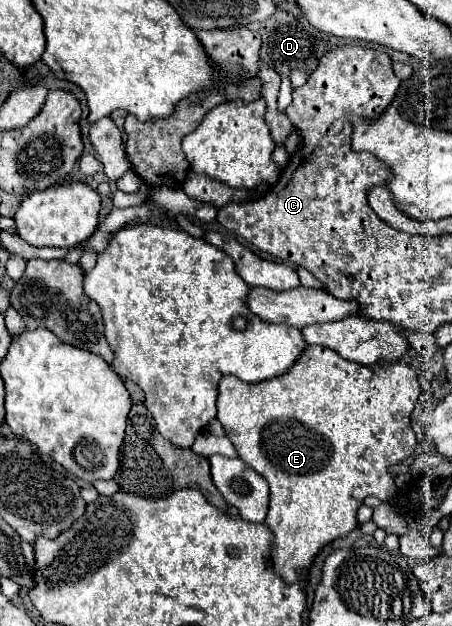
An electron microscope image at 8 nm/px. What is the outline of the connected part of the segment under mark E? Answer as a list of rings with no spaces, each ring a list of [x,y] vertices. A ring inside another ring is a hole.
[[[307,347],[297,365],[275,379],[245,383],[235,375],[219,381],[217,409],[227,437],[233,441],[239,457],[253,467],[271,487],[271,501],[265,523],[275,535],[273,567],[287,581],[297,581],[301,569],[307,569],[321,547],[337,537],[345,537],[357,527],[357,509],[369,495],[389,501],[397,491],[391,467],[409,459],[417,449],[415,433],[409,425],[411,411],[419,397],[415,373],[403,365],[391,367],[361,365],[343,359],[327,347]]]

